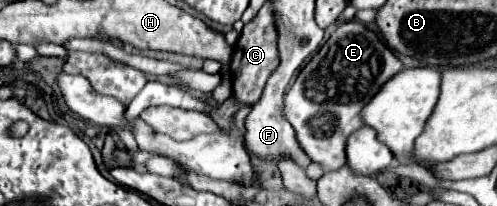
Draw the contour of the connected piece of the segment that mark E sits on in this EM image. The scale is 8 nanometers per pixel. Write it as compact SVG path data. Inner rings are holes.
M352 19L342 23L298 73L294 85L284 95L286 117L304 153L312 163L318 163L324 173L336 171L346 163L346 137L364 125L360 119L362 107L378 93L382 83L400 69L400 59L380 41L380 37Z

